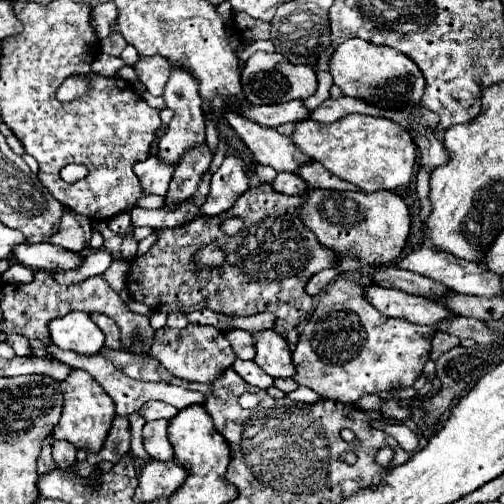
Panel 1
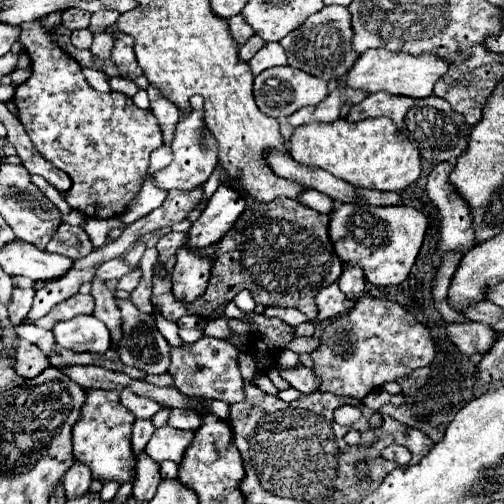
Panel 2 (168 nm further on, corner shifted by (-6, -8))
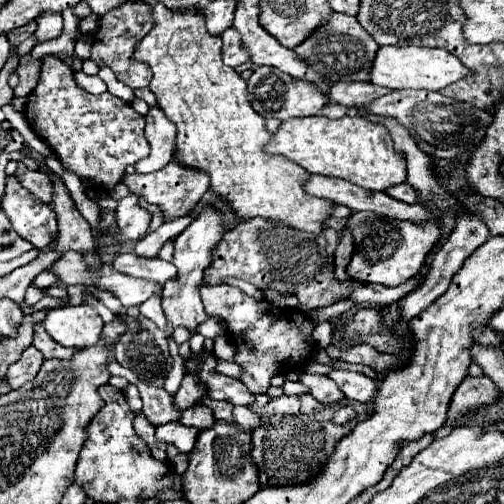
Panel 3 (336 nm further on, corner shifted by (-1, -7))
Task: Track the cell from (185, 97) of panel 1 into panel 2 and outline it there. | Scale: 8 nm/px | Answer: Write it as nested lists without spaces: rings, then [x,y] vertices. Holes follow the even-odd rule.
[[[200,96],[190,98],[190,112],[182,114],[178,124],[176,124],[176,132],[174,132],[174,140],[172,140],[172,154],[174,154],[172,164],[154,174],[158,188],[194,190],[210,178],[210,174],[218,162],[218,152],[216,152],[216,138],[206,130],[206,124],[204,124],[202,98]]]

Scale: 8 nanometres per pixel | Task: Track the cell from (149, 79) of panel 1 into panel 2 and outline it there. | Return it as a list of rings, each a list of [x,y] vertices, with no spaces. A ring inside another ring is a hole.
[[[154,84],[148,86],[148,96],[150,96],[150,110],[160,122],[164,144],[170,144],[174,138],[174,126],[180,118],[180,110],[166,96],[162,96],[160,88],[156,88]]]

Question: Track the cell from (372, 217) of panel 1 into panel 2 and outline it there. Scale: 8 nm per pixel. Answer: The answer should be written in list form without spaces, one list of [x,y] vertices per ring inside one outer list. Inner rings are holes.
[[[340,204],[330,214],[328,236],[336,254],[344,264],[360,266],[364,276],[374,286],[396,286],[408,274],[418,256],[418,250],[428,228],[428,218],[410,206],[366,206]]]

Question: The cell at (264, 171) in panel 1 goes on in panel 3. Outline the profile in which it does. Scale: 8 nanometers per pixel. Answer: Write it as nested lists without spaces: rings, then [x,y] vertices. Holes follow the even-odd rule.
[[[165,5],[153,7],[155,27],[145,35],[145,39],[135,49],[135,59],[151,67],[151,91],[157,97],[159,109],[165,117],[177,127],[175,141],[175,159],[181,165],[199,169],[211,177],[209,191],[229,201],[237,221],[247,221],[253,217],[265,217],[273,223],[283,223],[299,231],[321,235],[335,203],[327,199],[313,197],[305,191],[309,173],[285,157],[271,157],[263,151],[263,145],[271,139],[271,133],[265,129],[265,119],[253,111],[247,99],[247,83],[223,63],[221,59],[221,37],[213,37],[205,29],[205,17],[199,11],[175,13]]]

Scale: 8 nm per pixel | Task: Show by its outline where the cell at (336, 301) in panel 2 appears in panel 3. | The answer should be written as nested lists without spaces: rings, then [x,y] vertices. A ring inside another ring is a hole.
[[[425,271],[399,287],[385,287],[385,285],[375,285],[375,283],[359,285],[351,293],[351,299],[357,305],[391,305],[391,303],[403,299],[405,295],[409,295],[411,291],[415,291],[415,287],[419,287],[419,283],[423,281],[423,275],[425,275]]]

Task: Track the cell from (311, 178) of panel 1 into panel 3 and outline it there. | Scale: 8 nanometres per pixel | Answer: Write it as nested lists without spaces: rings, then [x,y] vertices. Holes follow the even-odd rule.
[[[399,183],[399,185],[395,185],[395,187],[389,187],[389,189],[387,189],[387,195],[395,197],[395,199],[399,199],[399,201],[405,201],[405,203],[409,203],[409,205],[417,203],[417,191],[415,191],[409,183]]]

